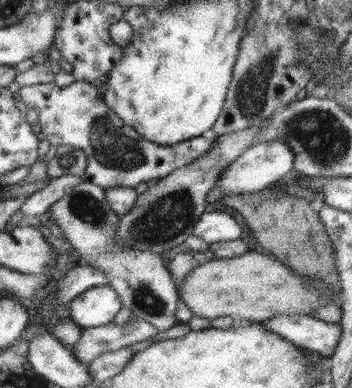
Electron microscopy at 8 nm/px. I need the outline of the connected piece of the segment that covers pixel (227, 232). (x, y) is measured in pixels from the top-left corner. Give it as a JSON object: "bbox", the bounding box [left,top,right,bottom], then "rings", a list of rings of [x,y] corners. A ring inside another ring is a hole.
{"bbox":[192,211,240,244],"rings":[[[213,211],[202,212],[198,216],[198,223],[192,229],[192,235],[200,237],[208,244],[216,241],[232,241],[240,237],[240,227],[232,218],[231,212]]]}

